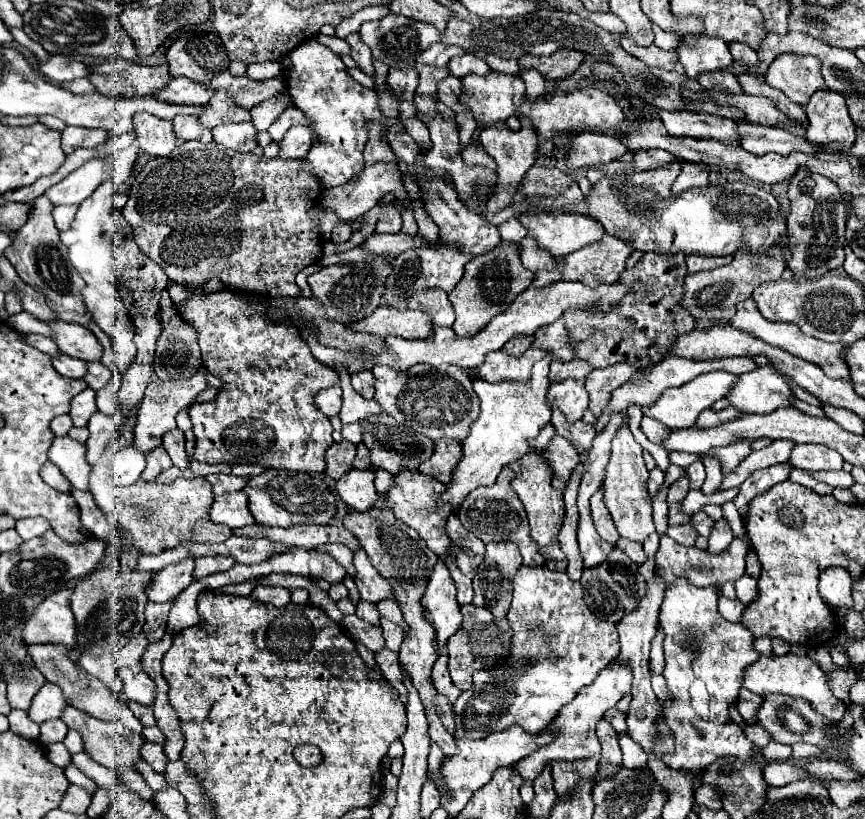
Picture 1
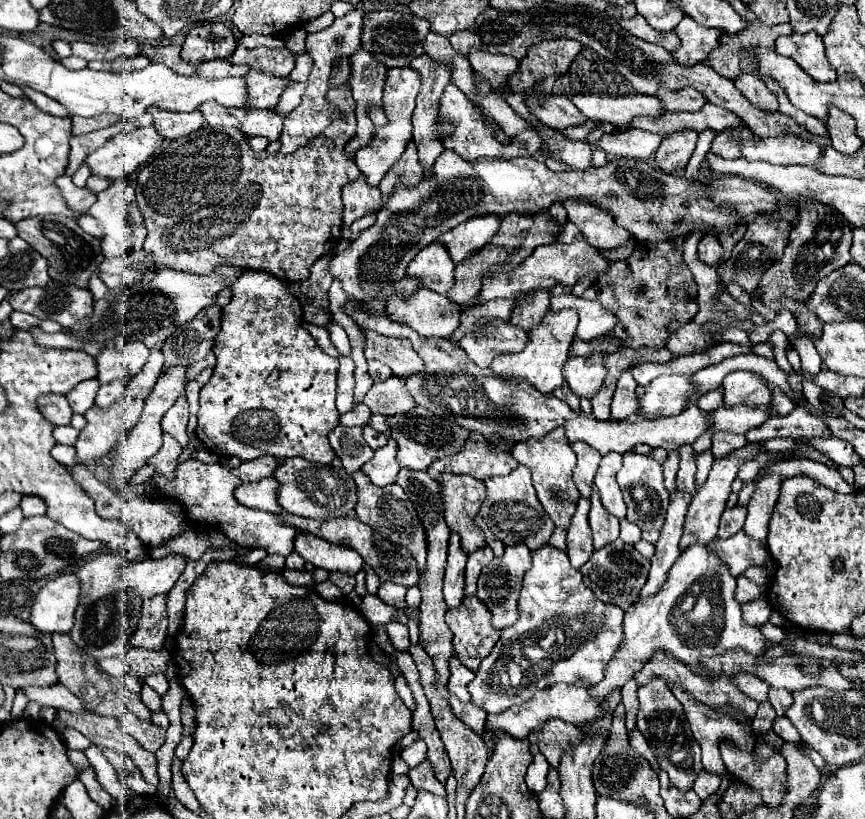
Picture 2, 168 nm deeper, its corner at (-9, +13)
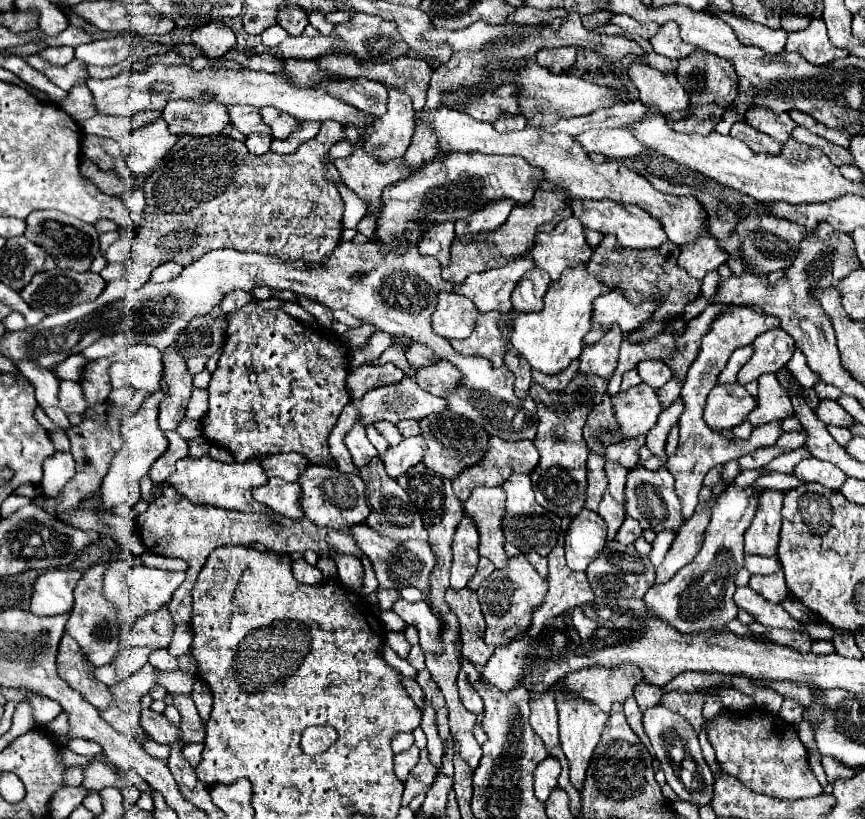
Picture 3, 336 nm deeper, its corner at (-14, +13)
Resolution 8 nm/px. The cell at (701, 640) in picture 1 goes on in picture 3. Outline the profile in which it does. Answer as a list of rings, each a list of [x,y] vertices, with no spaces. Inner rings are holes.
[[[730,482],[726,492],[716,500],[706,528],[704,544],[698,556],[686,564],[670,582],[654,584],[644,602],[652,614],[666,620],[680,632],[696,632],[702,628],[726,628],[726,622],[736,618],[738,606],[732,596],[736,590],[736,574],[744,566],[744,532],[754,520],[760,494],[752,486],[736,486]]]

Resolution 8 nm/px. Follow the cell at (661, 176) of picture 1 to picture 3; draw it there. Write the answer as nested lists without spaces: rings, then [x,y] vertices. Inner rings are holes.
[[[694,50],[688,58],[680,60],[674,76],[682,80],[682,84],[686,84],[686,92],[690,92],[690,110],[694,112],[694,116],[690,116],[690,120],[673,123],[673,130],[684,134],[697,133],[707,136],[714,130],[724,110],[738,94],[738,78],[736,78],[734,66],[728,60],[722,60],[714,54]]]

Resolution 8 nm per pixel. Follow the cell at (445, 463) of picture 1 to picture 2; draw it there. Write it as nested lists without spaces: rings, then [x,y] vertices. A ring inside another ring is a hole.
[[[471,432],[469,440],[465,440],[465,448],[457,452],[457,456],[445,456],[435,460],[429,466],[429,476],[439,478],[443,472],[453,474],[469,474],[473,478],[487,478],[487,476],[505,476],[513,468],[517,468],[517,460],[511,454],[491,452],[487,448],[487,440],[479,432]]]

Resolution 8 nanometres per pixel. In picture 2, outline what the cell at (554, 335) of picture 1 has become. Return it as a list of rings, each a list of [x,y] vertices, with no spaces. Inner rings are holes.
[[[573,294],[551,296],[551,310],[553,312],[561,312],[565,308],[573,308],[579,314],[579,326],[577,326],[577,334],[575,334],[577,340],[589,342],[599,336],[605,336],[617,324],[617,318],[595,300],[577,298]]]

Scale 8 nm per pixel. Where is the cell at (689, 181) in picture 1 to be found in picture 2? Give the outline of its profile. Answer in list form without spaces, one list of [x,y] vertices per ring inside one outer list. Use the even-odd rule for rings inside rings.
[[[741,128],[741,130],[729,130],[729,132],[719,132],[715,136],[715,140],[711,142],[711,152],[721,156],[721,158],[739,158],[739,146],[737,146],[737,140],[741,138],[749,138],[753,136],[747,128]]]

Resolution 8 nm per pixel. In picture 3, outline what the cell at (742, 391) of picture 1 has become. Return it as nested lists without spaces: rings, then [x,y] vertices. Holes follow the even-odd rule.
[[[740,384],[716,386],[708,394],[708,402],[704,408],[704,422],[716,430],[730,430],[732,426],[744,422],[744,416],[750,414],[756,406],[756,400],[746,392]]]

